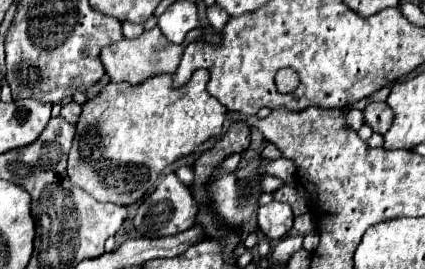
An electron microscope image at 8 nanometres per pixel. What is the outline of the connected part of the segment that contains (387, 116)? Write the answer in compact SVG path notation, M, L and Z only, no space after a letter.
M371 103L363 113L365 113L365 123L371 125L375 133L383 135L385 131L389 131L393 123L393 111L387 103Z

